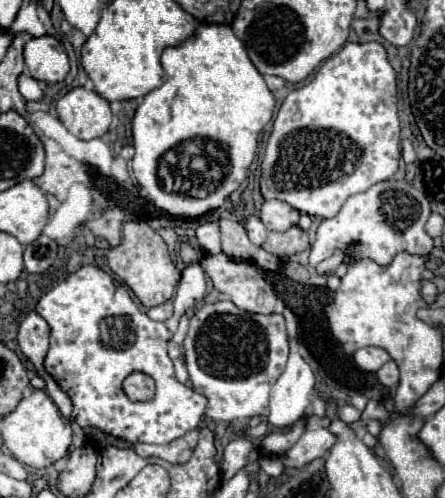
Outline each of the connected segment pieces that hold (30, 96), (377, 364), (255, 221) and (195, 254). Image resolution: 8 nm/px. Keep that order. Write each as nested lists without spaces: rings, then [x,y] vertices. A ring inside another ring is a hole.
[[[22,73],[18,79],[20,93],[26,97],[26,101],[40,101],[44,97],[44,89],[36,79],[32,79],[28,73]]]
[[[362,347],[354,353],[354,361],[364,371],[378,371],[384,363],[388,363],[392,357],[380,349],[380,347]]]
[[[252,215],[252,217],[246,221],[244,227],[246,227],[246,233],[248,233],[248,237],[250,237],[250,241],[252,241],[254,245],[262,245],[262,243],[264,243],[268,229],[262,225],[262,221],[260,221],[256,215]]]
[[[182,243],[182,247],[180,247],[180,259],[182,259],[184,263],[200,261],[202,255],[204,255],[204,253],[202,253],[200,249],[196,249],[194,245],[190,245],[190,243]]]

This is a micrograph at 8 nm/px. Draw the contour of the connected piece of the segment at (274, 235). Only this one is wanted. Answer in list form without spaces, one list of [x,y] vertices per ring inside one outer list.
[[[292,227],[284,233],[280,231],[270,231],[268,233],[268,239],[266,243],[262,245],[268,253],[280,257],[280,259],[288,259],[304,249],[310,247],[310,239],[308,239],[308,233],[302,231],[300,227]]]

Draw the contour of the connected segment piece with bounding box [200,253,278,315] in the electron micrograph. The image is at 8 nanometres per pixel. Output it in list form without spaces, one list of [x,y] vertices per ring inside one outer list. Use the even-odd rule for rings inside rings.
[[[218,253],[218,255],[206,255],[200,261],[200,267],[204,269],[204,273],[210,277],[210,273],[220,273],[214,275],[212,283],[214,287],[224,293],[236,307],[240,307],[242,311],[248,313],[262,313],[262,315],[270,315],[274,313],[274,305],[276,305],[276,293],[272,289],[272,285],[264,279],[264,273],[260,267],[248,263],[248,261],[236,261],[232,257],[228,257],[226,253]],[[226,273],[226,275],[224,275]]]

